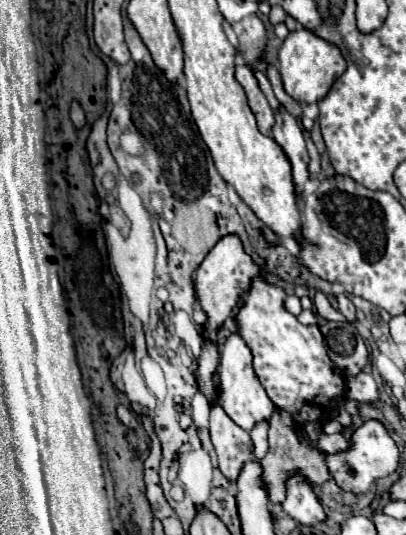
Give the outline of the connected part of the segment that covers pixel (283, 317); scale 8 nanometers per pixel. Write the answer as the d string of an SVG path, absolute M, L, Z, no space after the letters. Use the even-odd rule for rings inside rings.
M254 279L244 309L238 315L238 331L244 335L254 355L254 371L278 409L288 411L296 423L322 421L330 399L340 401L344 393L344 375L328 357L324 337L318 325L302 325L282 303L286 293L278 285Z

